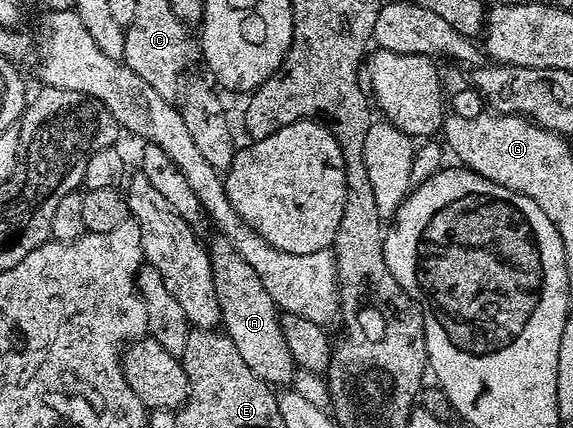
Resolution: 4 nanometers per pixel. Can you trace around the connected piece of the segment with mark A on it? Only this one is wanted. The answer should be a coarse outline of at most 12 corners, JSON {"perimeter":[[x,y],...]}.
{"perimeter":[[209,242],[221,326],[262,382],[297,367],[261,276]]}

